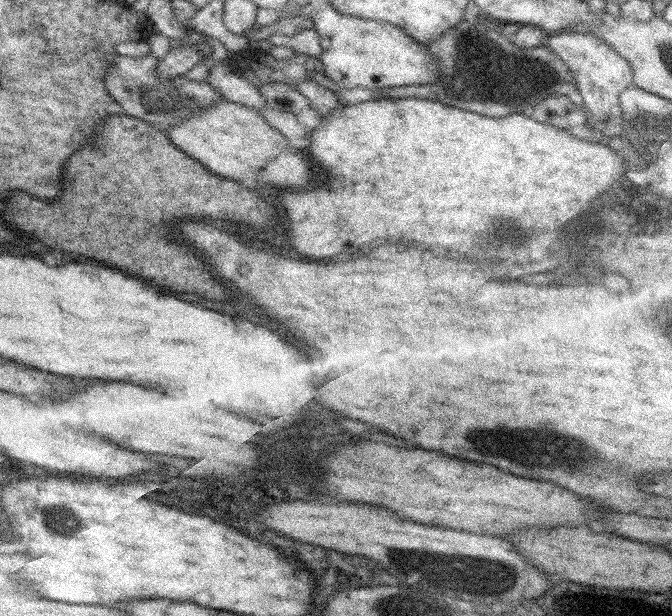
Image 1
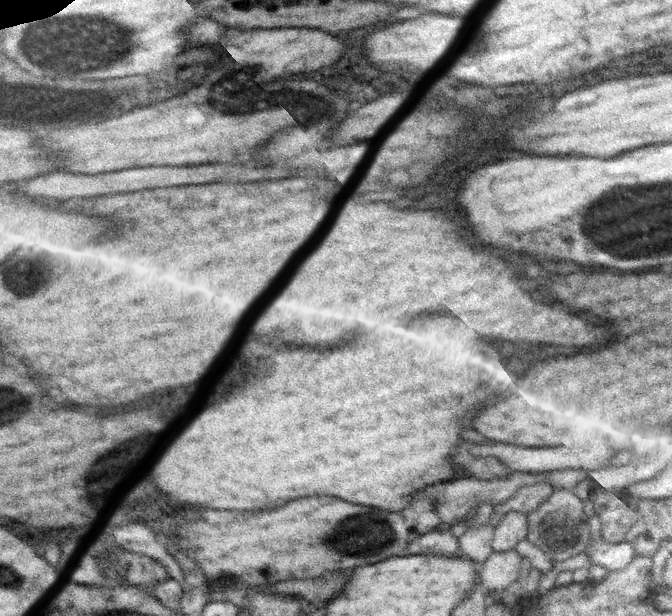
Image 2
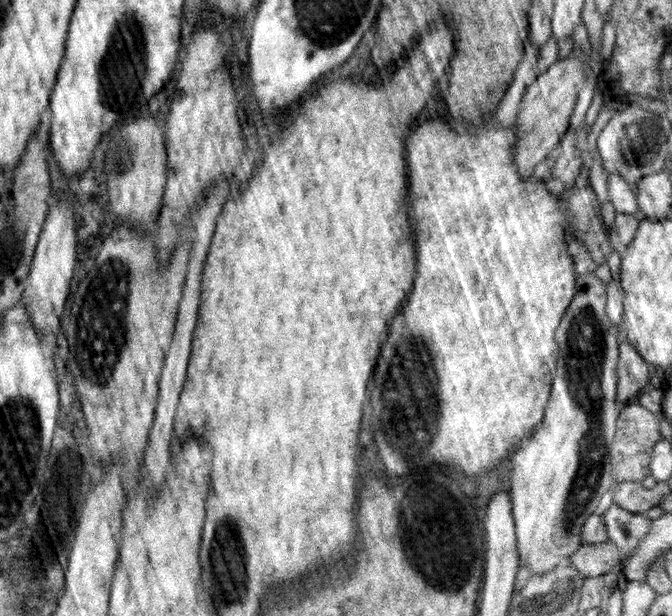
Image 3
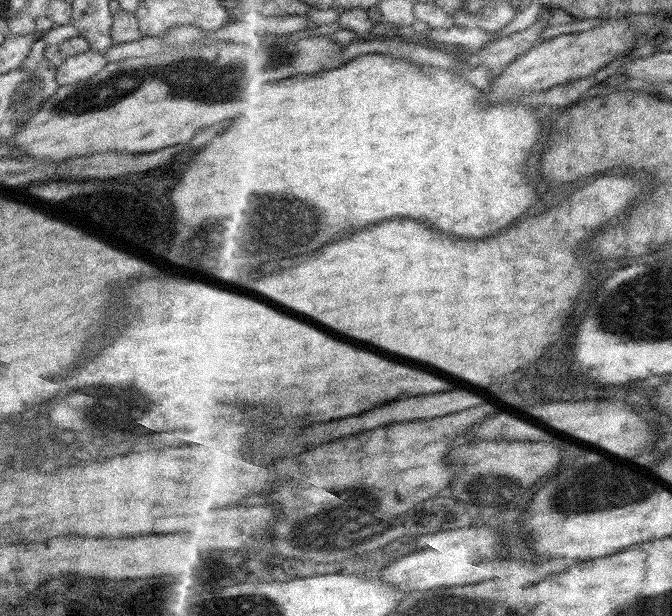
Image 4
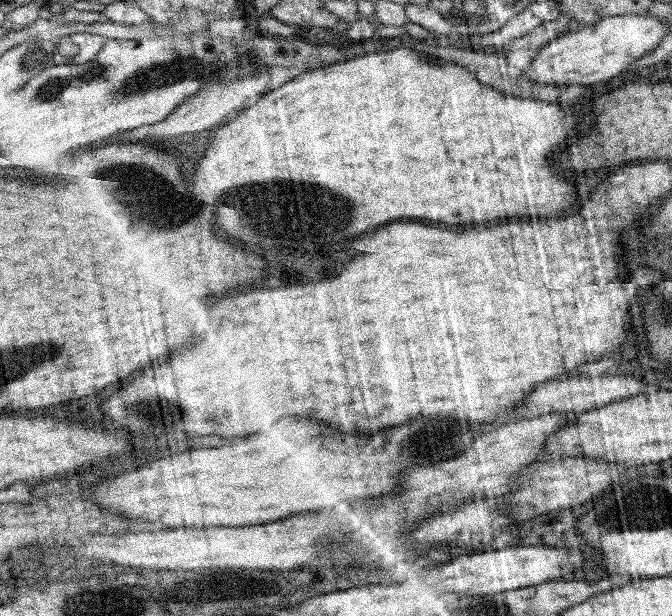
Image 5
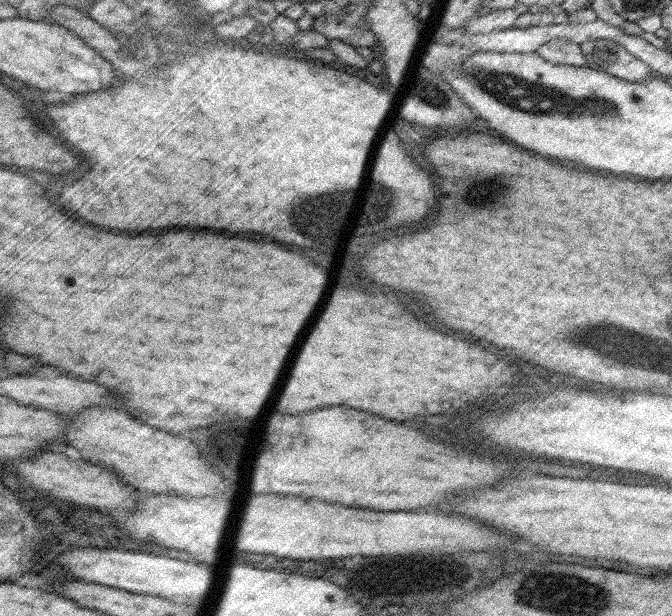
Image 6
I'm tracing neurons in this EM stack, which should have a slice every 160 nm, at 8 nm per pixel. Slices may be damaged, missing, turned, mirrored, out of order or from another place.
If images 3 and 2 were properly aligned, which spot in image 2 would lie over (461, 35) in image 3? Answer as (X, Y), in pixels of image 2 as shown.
(640, 357)

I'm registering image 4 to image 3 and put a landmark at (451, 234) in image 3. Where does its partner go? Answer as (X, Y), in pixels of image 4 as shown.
(393, 187)

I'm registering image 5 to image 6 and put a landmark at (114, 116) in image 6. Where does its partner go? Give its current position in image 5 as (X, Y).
(550, 105)

